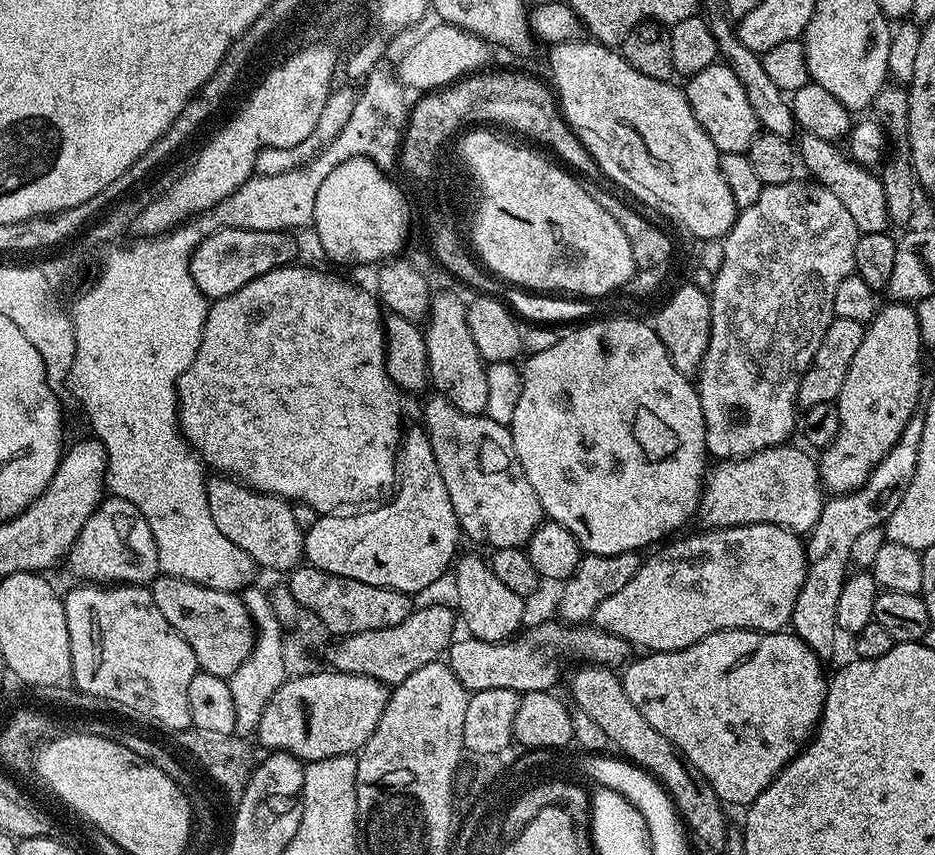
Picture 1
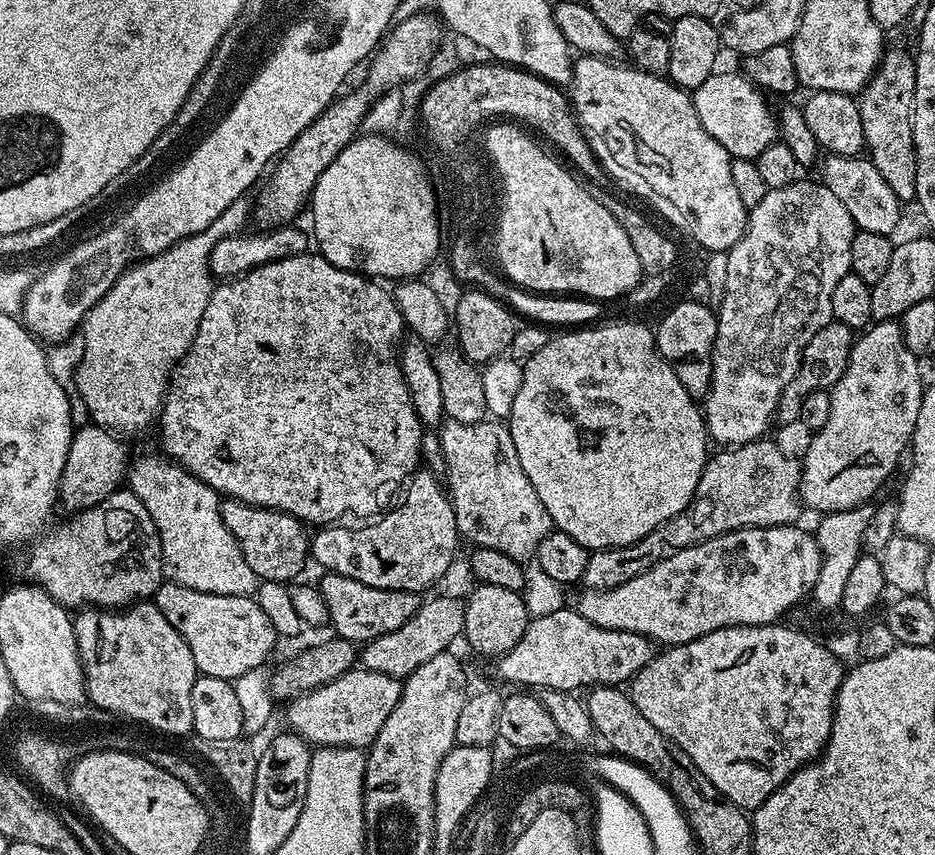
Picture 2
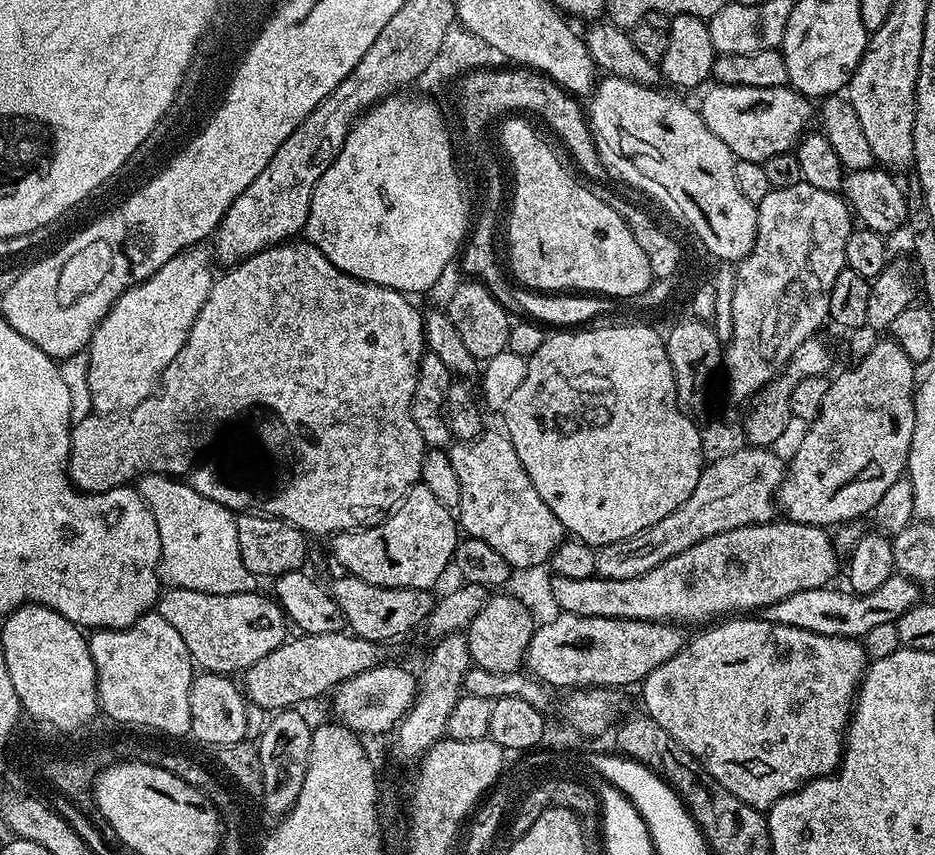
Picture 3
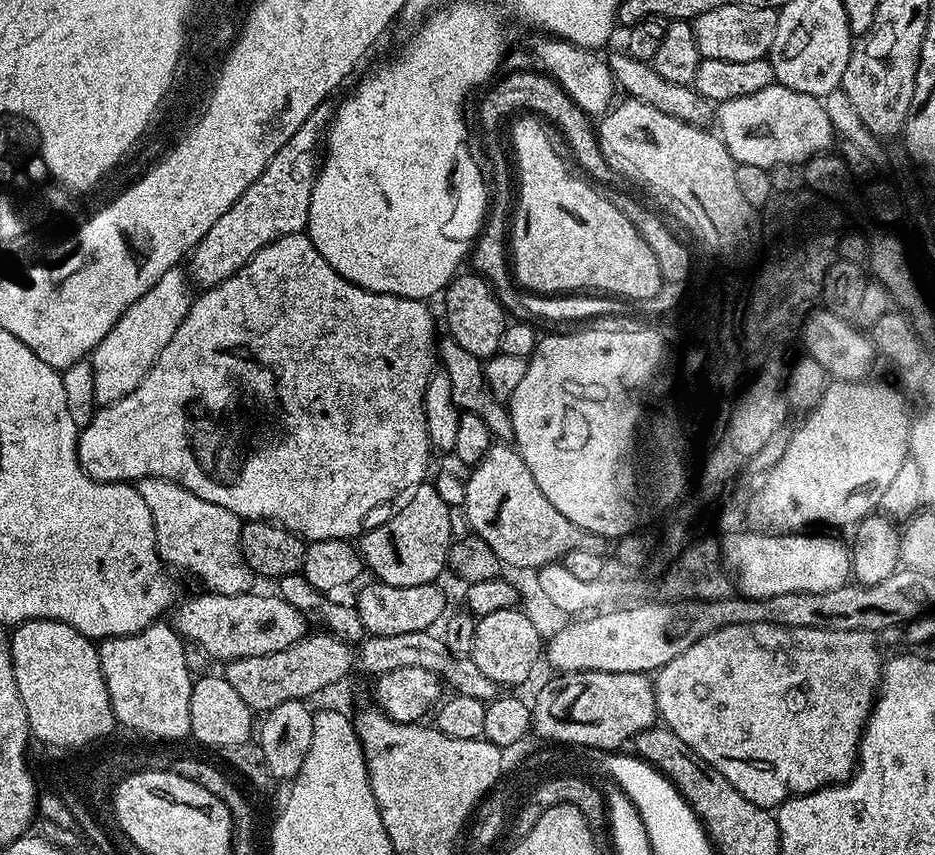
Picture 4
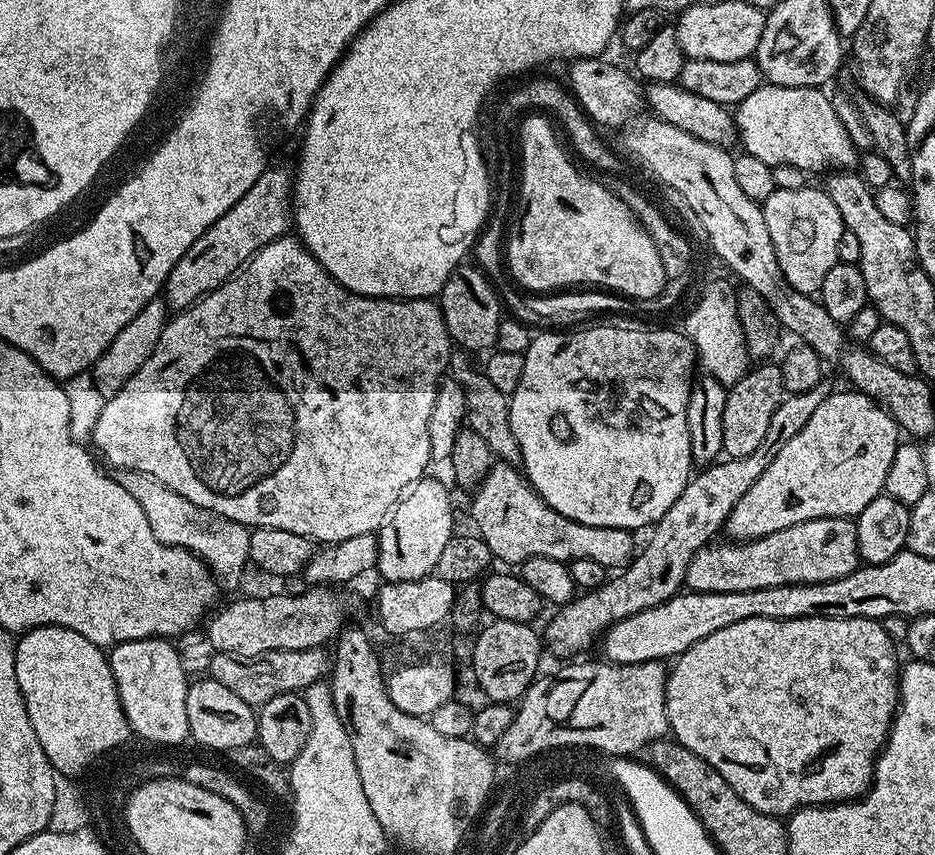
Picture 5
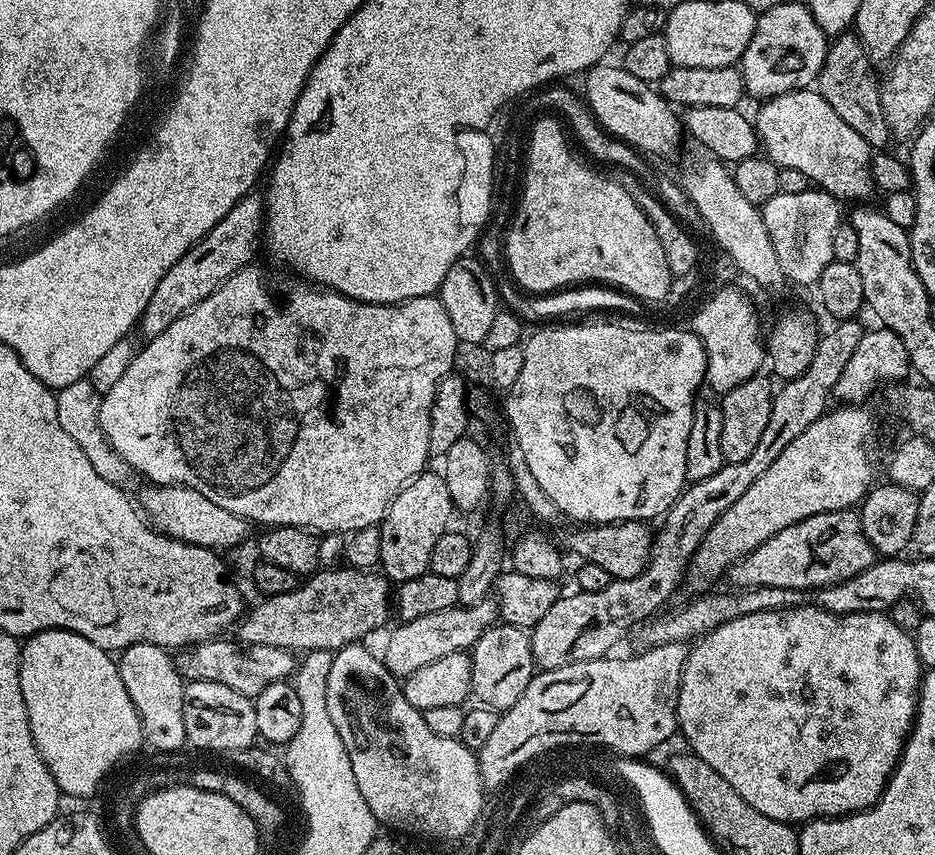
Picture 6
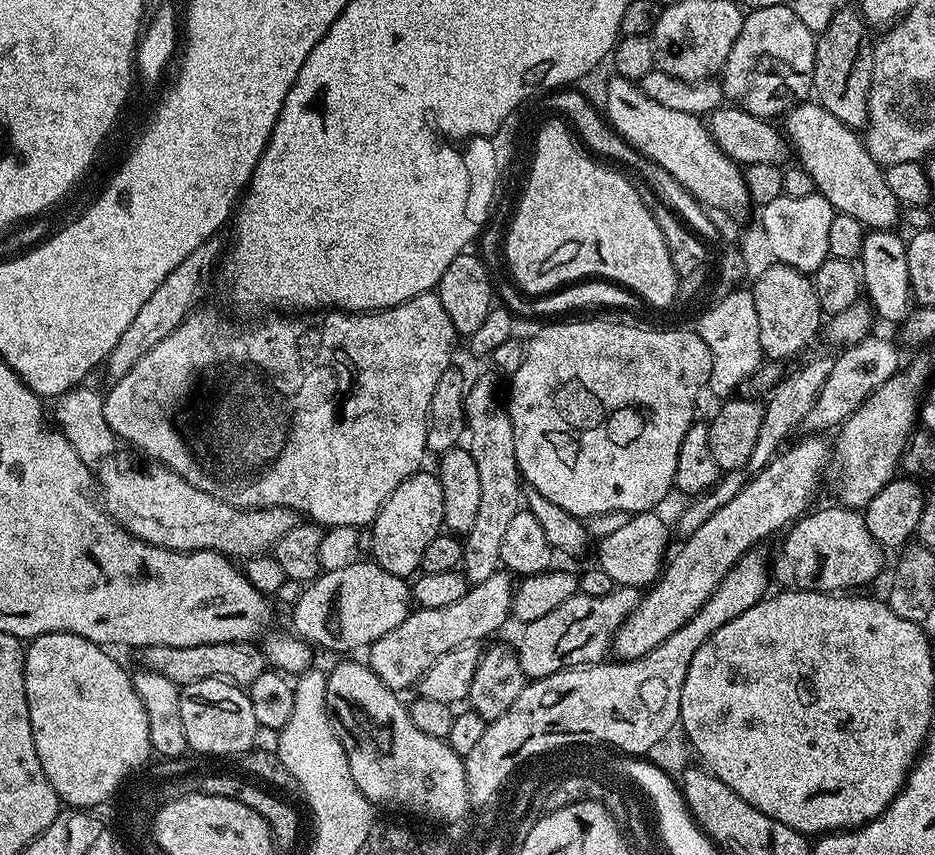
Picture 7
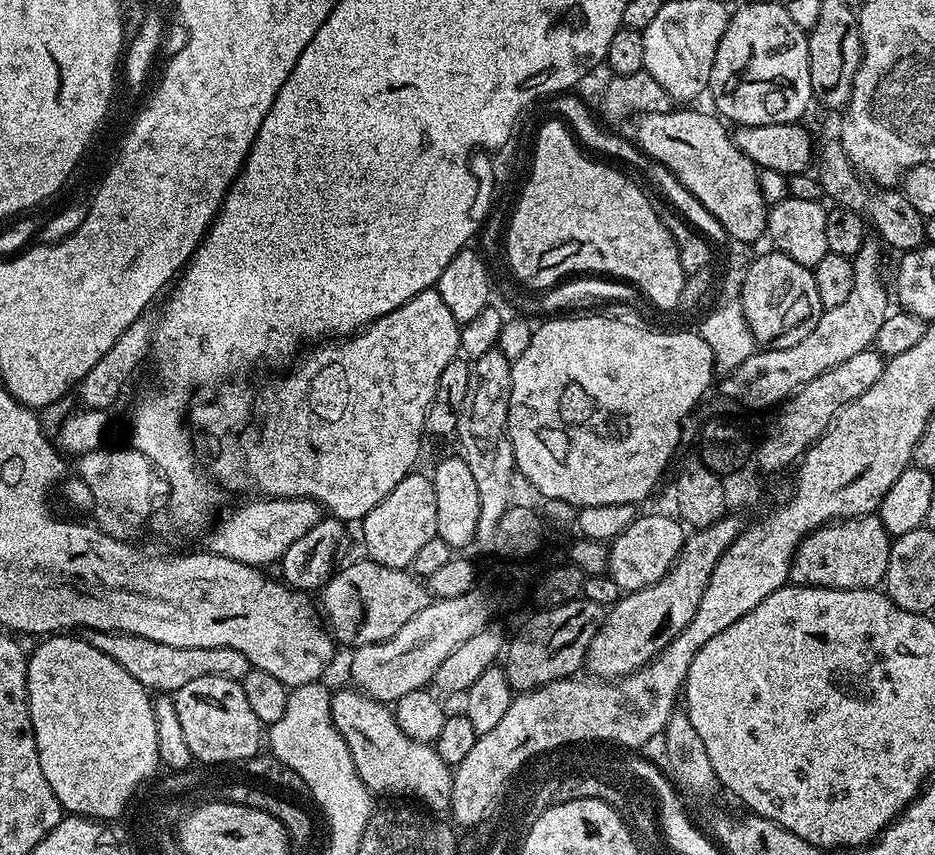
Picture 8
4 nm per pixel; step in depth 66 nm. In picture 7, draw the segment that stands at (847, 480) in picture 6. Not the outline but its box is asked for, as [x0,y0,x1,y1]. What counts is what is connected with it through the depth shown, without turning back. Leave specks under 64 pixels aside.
[610,434,830,660]

